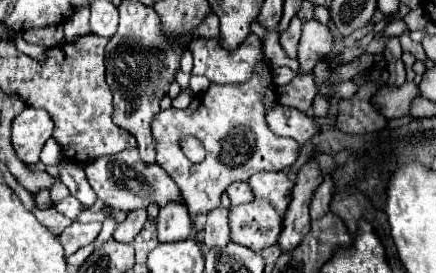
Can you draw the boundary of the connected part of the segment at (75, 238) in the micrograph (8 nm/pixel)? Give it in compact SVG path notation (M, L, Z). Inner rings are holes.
M73 221L59 237L61 237L61 243L63 243L63 249L65 249L65 257L73 255L79 247L85 247L89 243L93 243L97 239L101 231L101 223L99 221L93 221L93 223L77 223Z

